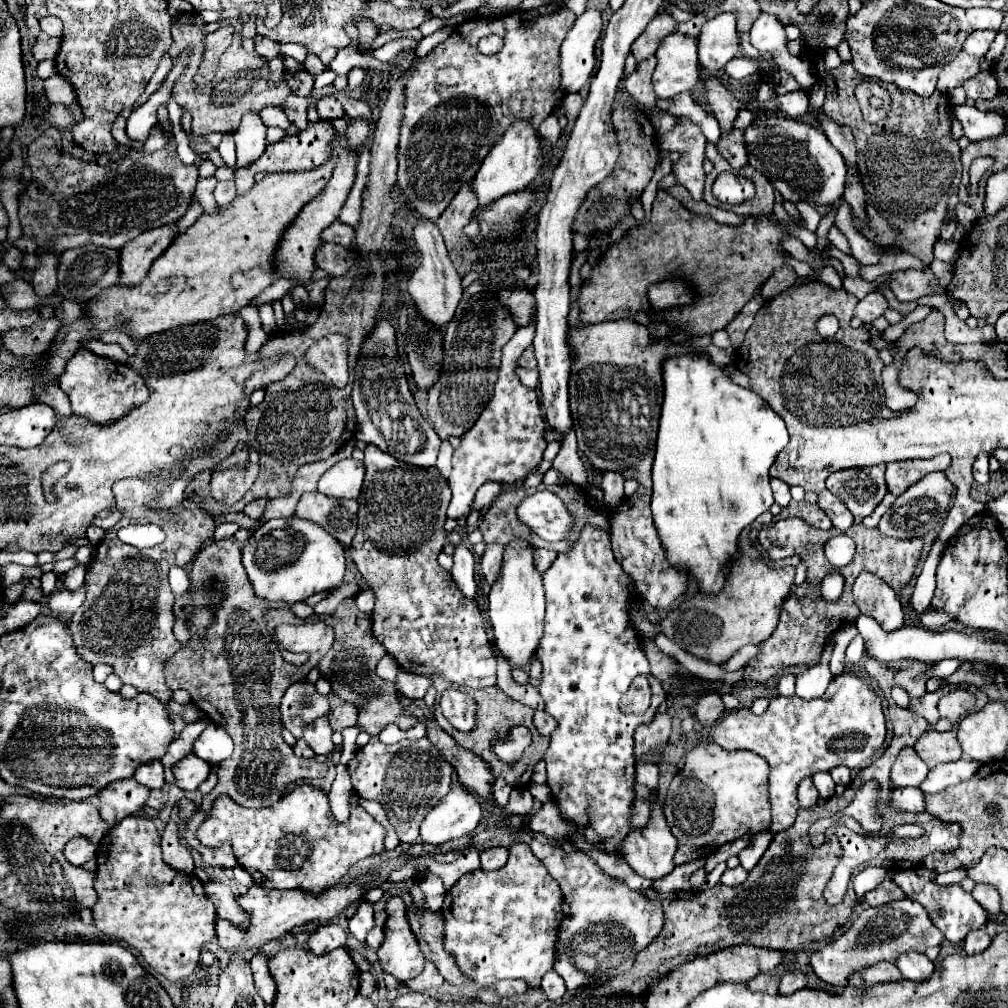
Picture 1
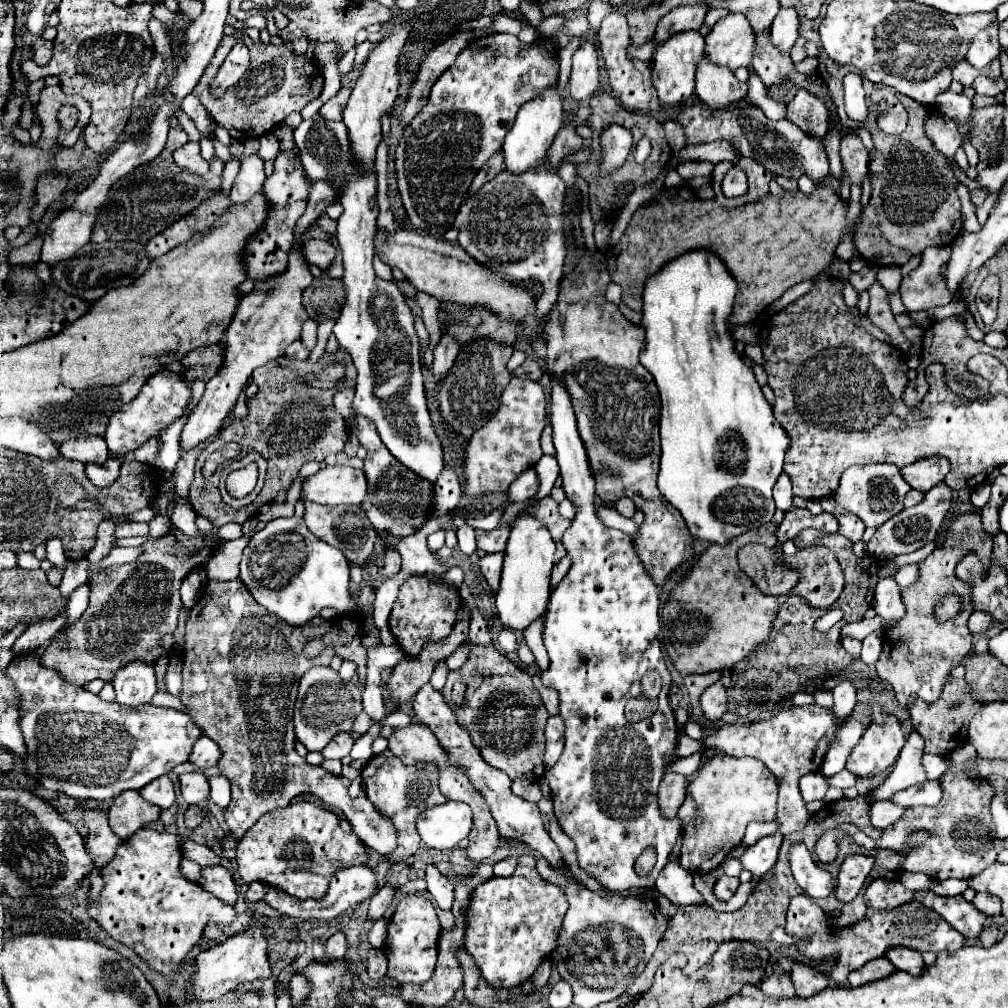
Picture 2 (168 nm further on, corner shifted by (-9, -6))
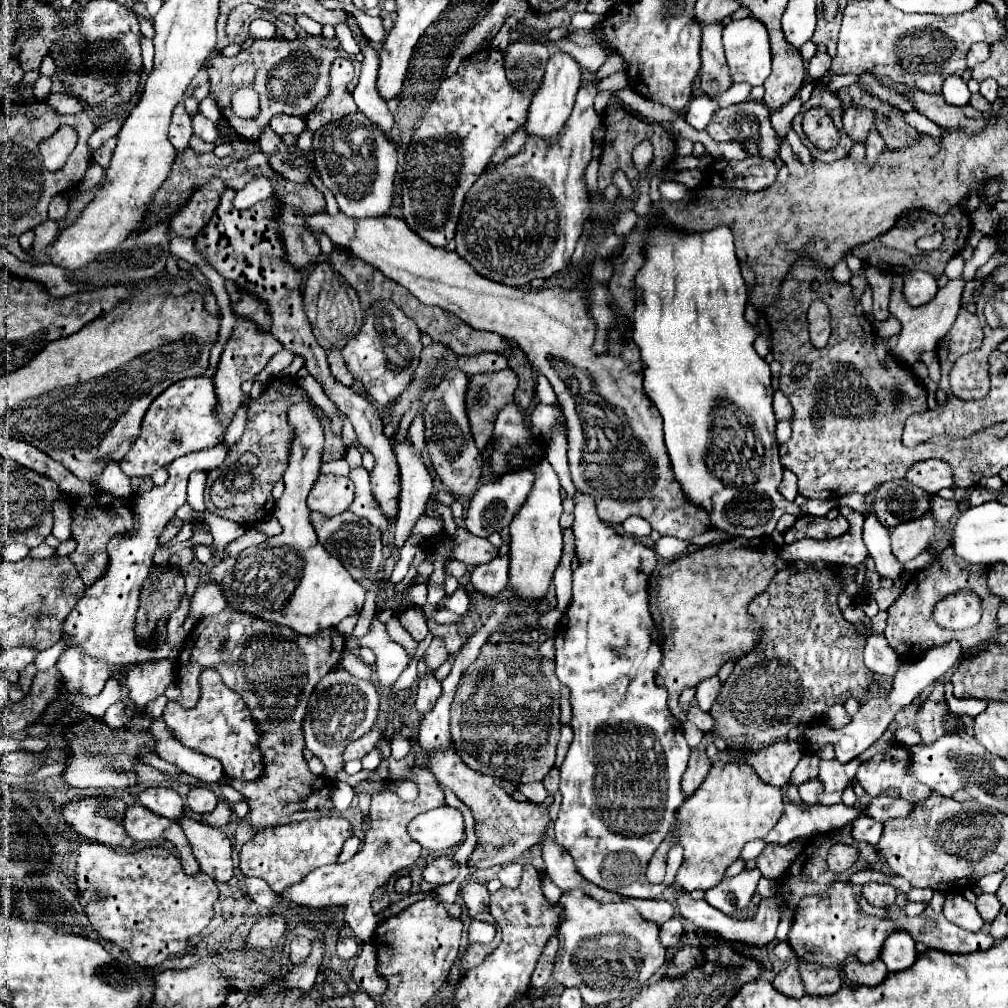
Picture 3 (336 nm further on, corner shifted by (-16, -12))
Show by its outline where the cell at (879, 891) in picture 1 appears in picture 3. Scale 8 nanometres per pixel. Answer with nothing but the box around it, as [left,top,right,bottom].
[862,883,898,907]

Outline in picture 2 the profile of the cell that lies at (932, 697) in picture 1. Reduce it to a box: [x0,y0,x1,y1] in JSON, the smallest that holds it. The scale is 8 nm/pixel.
[909,679,983,755]

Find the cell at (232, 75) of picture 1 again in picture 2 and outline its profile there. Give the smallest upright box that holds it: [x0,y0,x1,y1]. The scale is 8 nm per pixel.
[193,37,323,141]

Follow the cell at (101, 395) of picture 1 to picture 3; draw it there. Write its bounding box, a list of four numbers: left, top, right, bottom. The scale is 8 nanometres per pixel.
[120,377,224,477]

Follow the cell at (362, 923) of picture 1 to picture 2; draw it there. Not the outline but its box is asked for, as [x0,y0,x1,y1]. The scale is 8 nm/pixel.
[369,883,397,921]

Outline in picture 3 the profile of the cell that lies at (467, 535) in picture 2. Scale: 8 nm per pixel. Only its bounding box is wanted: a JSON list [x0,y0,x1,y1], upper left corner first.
[466,469,534,537]

